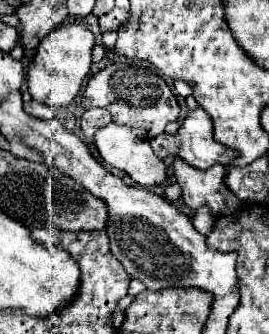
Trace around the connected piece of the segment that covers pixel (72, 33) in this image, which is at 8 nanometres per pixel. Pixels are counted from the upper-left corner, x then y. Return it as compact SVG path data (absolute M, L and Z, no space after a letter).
M68 23L68 25L60 25L60 27L52 29L40 41L38 51L26 71L26 83L28 83L28 91L30 91L32 99L48 103L50 107L60 107L60 105L72 103L82 87L84 77L90 71L94 43L96 43L96 39L86 25Z

